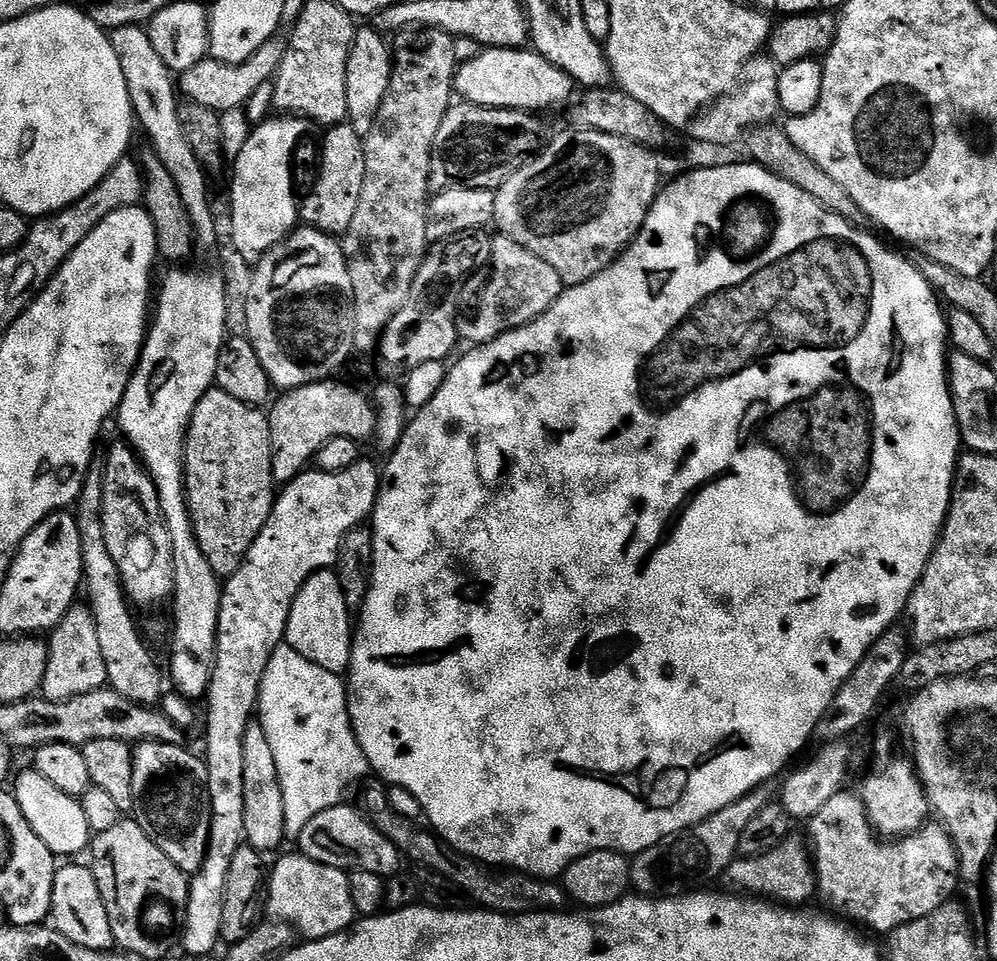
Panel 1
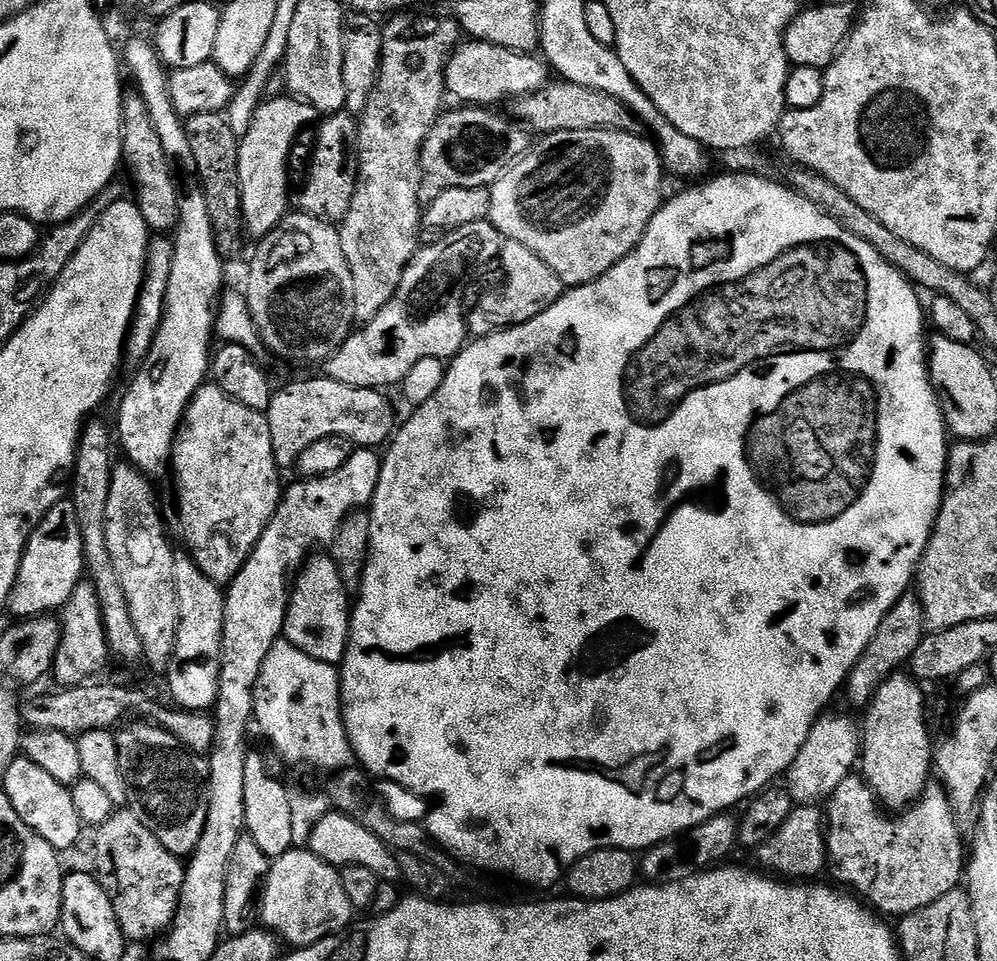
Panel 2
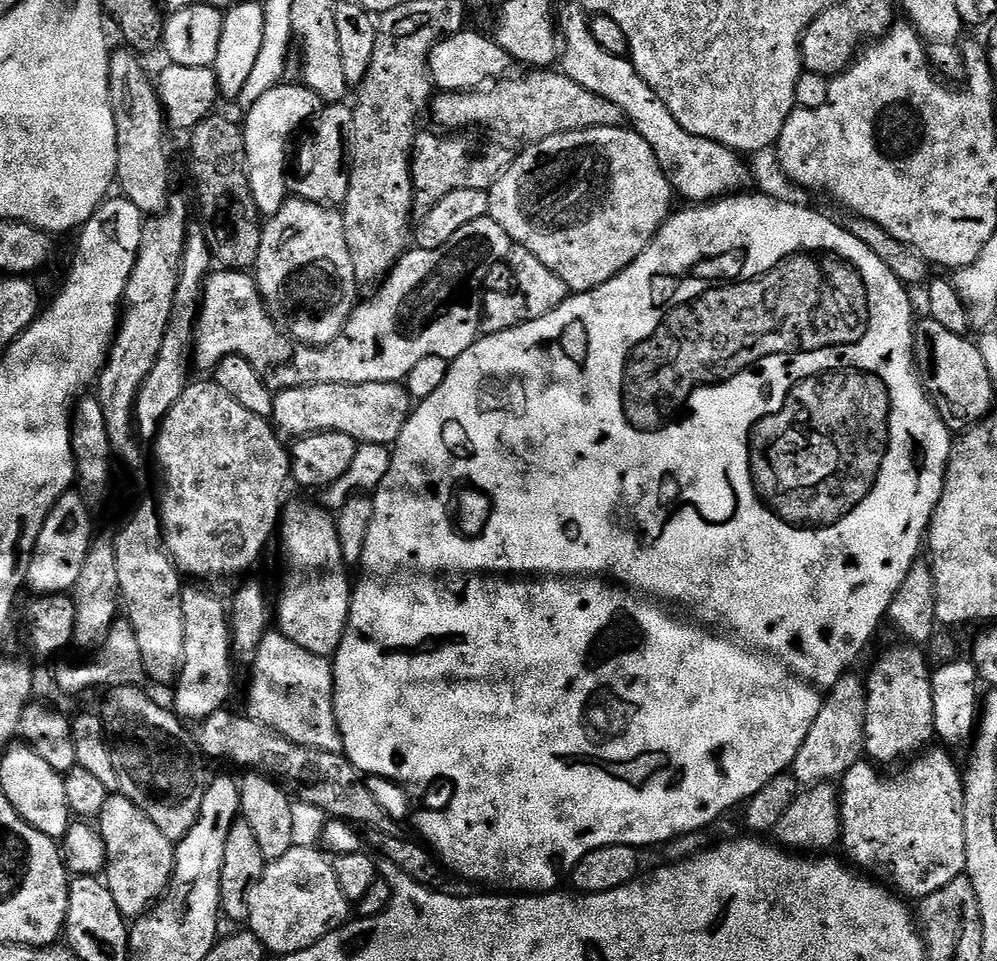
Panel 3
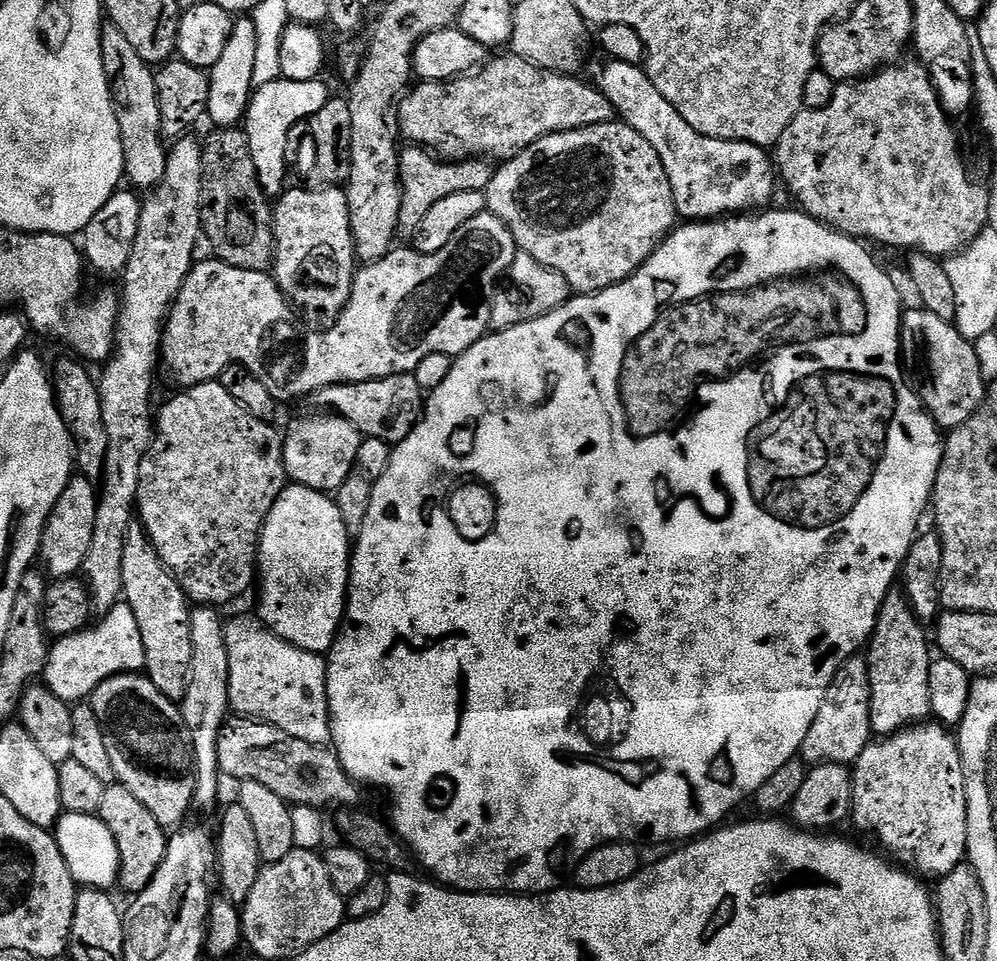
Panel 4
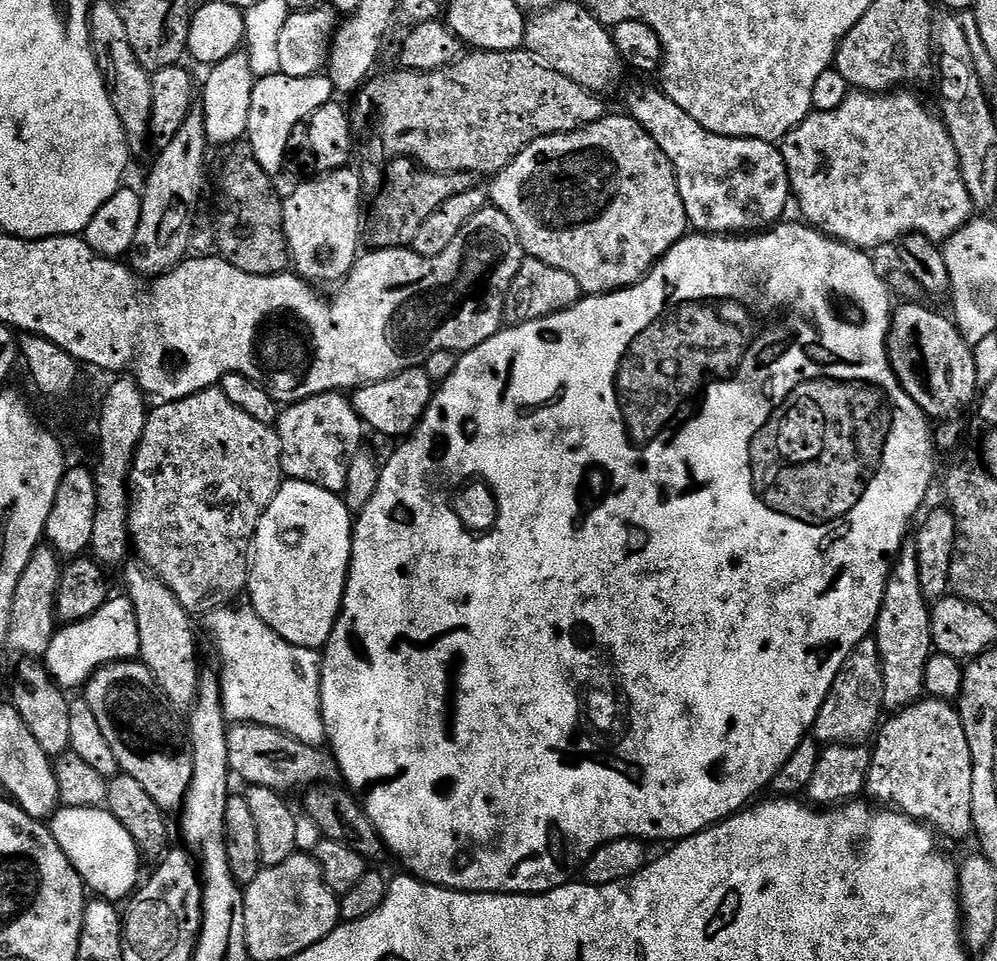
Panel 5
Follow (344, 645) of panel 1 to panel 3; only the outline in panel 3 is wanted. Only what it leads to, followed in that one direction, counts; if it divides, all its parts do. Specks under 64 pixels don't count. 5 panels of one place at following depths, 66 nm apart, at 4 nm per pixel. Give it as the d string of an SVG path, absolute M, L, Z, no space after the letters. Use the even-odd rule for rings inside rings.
M289 503L282 513L278 540L280 536L284 543L284 581L280 584L280 597L274 600L274 624L283 636L294 642L294 646L302 646L302 650L310 650L310 654L332 658L336 655L348 625L353 585L350 580L348 584L350 568L344 562L336 521L331 515L328 517L329 513L321 508L315 508L312 504Z

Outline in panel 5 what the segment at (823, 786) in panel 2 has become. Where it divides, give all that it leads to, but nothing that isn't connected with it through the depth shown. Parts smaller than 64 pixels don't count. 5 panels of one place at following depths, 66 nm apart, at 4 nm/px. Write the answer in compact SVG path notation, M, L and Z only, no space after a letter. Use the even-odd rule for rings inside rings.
M865 637L851 652L842 670L818 710L814 736L824 744L863 743L877 731L880 714L884 712L884 687L882 686L881 658L875 637Z

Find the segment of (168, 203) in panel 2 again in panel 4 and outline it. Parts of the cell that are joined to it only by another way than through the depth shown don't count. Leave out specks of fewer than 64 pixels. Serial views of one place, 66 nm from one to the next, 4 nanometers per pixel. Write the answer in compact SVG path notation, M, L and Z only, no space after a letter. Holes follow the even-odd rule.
M109 23L101 31L100 45L102 46L102 66L108 79L108 89L112 95L112 105L114 114L118 118L118 134L122 138L122 154L124 155L124 175L127 183L133 189L151 190L162 182L162 174L166 174L166 158L168 157L168 148L160 134L162 116L158 110L158 86L156 85L156 72L153 65L147 64L134 51L134 46L130 46L129 40L118 30L118 26Z

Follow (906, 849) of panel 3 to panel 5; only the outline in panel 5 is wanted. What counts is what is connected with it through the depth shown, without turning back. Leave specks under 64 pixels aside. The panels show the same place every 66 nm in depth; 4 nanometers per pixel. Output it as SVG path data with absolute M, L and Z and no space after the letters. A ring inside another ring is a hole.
M921 698L909 708L899 709L889 716L892 717L879 725L874 736L876 744L871 745L872 765L868 771L867 795L872 795L871 799L877 805L887 806L889 809L903 812L912 820L919 820L941 837L949 836L952 840L960 840L963 836L971 837L974 832L972 826L974 770L970 742L966 742L966 730L962 726L959 711L947 699Z

